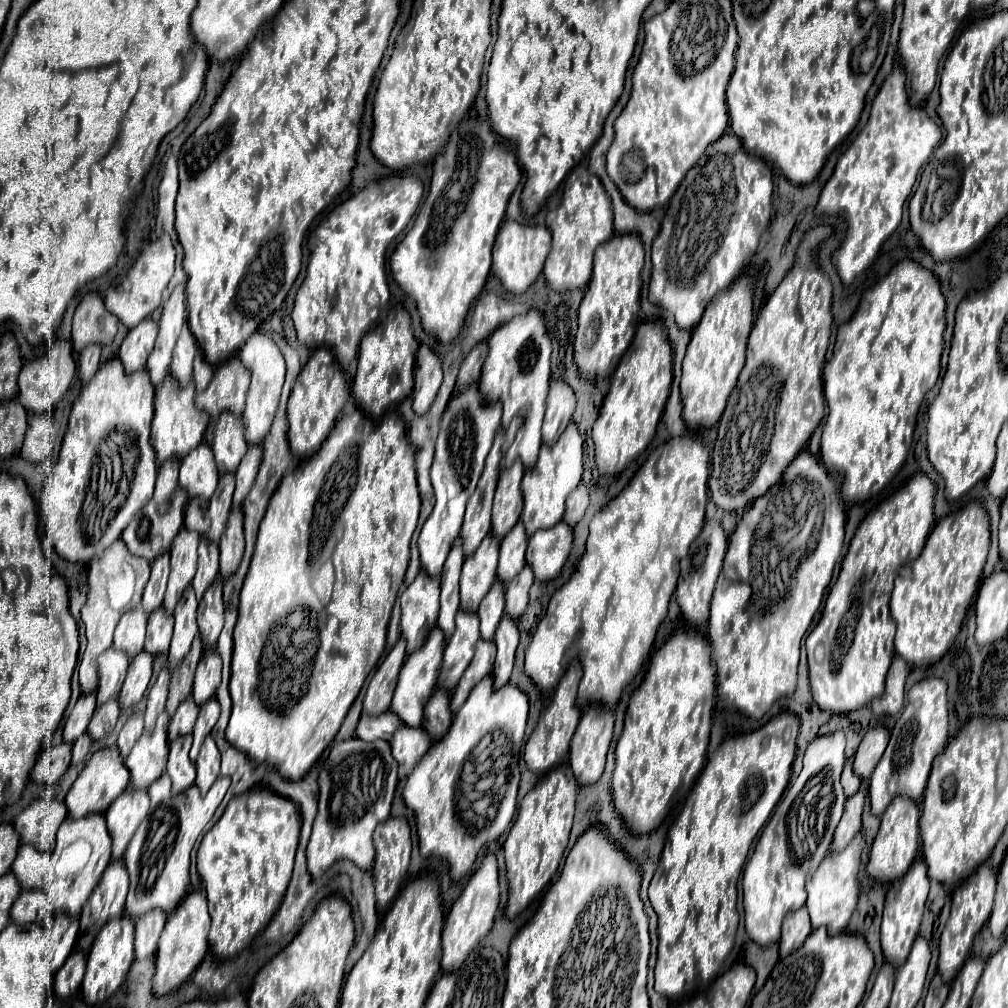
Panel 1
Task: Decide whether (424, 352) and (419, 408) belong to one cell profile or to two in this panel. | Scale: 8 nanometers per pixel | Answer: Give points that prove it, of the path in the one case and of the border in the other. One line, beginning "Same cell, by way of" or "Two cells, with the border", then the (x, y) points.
Same cell, by way of (422, 403)

